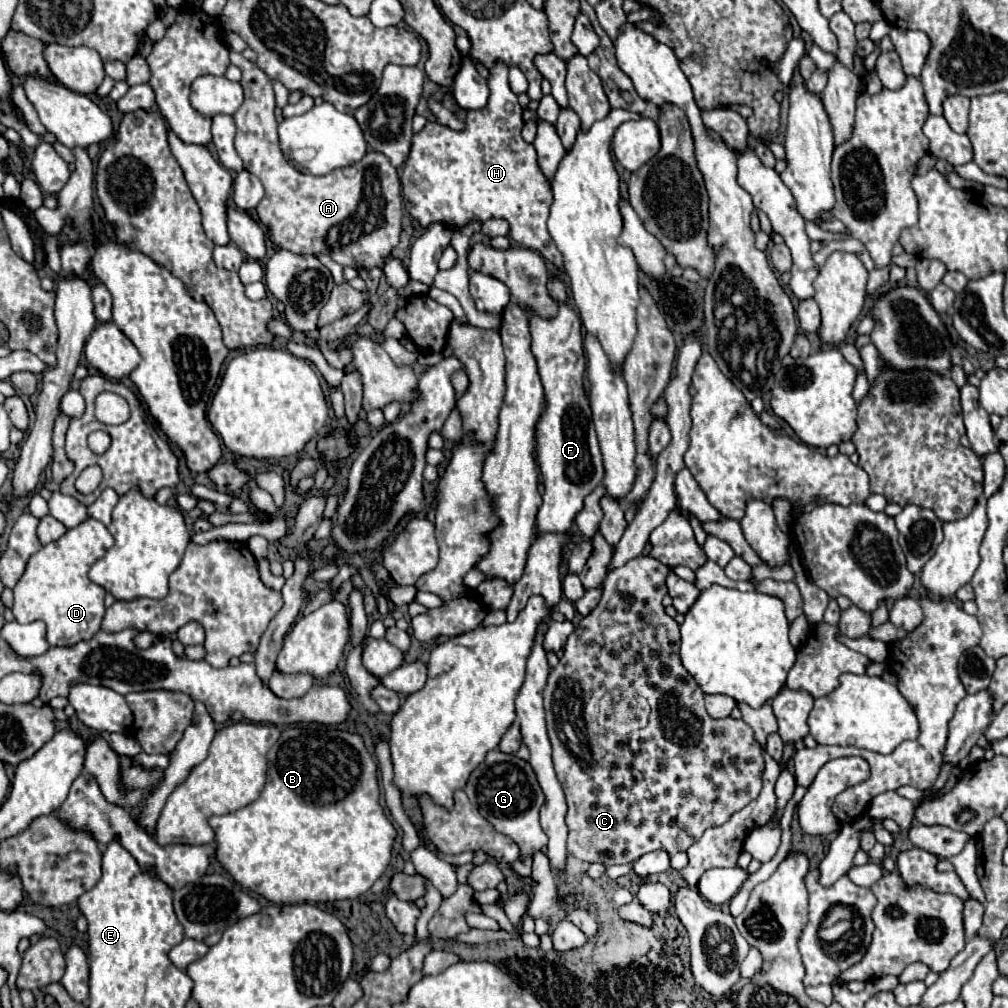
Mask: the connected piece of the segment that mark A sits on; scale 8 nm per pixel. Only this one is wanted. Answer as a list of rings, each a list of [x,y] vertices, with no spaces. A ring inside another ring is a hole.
[[[231,51],[231,63],[243,73],[241,87],[245,101],[235,117],[235,149],[249,173],[257,175],[265,187],[265,197],[257,205],[257,217],[267,227],[267,237],[295,255],[325,253],[339,265],[361,269],[383,267],[401,235],[401,183],[395,167],[383,153],[369,151],[355,165],[333,169],[323,177],[303,173],[293,167],[279,149],[275,121],[273,81],[253,61]]]

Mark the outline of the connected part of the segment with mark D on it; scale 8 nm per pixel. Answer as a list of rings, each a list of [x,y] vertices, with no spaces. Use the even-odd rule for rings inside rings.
[[[89,517],[81,525],[67,529],[67,533],[61,539],[33,553],[23,577],[13,589],[15,619],[19,623],[45,621],[47,641],[53,647],[71,647],[79,641],[91,639],[99,631],[101,619],[105,615],[105,589],[95,585],[87,577],[87,571],[91,563],[103,557],[111,545],[113,537],[107,531],[107,527],[101,521]]]

